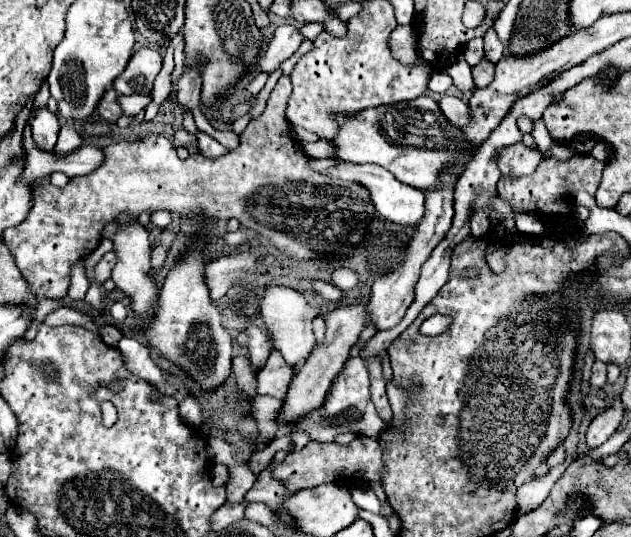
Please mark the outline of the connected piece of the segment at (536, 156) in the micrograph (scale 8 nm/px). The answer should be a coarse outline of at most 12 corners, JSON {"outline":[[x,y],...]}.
{"outline":[[522,142],[502,150],[502,174],[526,176],[534,172],[540,152]]}

